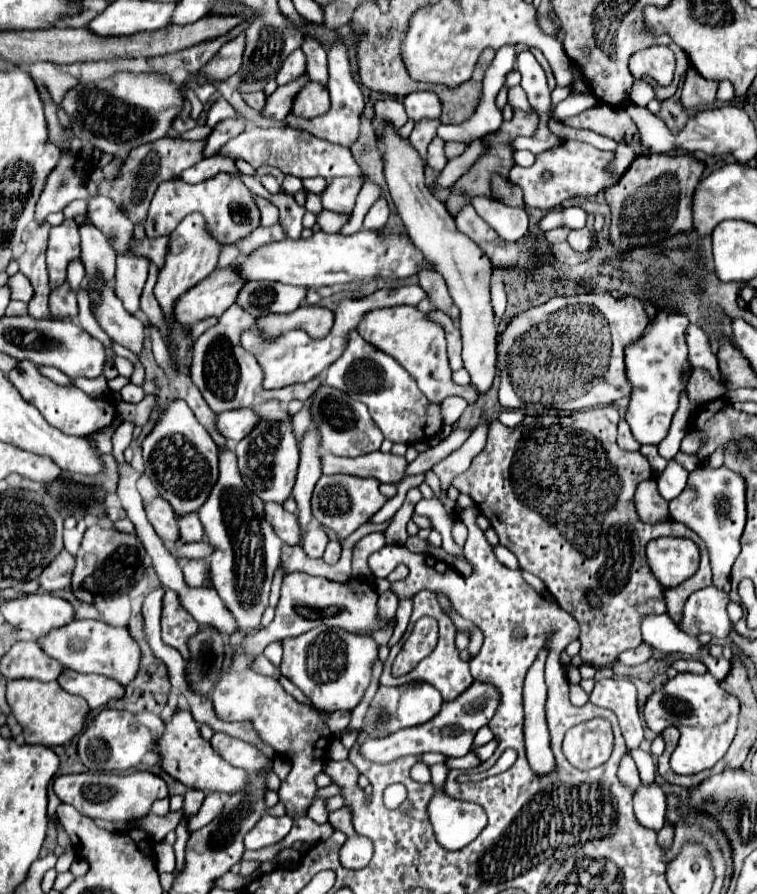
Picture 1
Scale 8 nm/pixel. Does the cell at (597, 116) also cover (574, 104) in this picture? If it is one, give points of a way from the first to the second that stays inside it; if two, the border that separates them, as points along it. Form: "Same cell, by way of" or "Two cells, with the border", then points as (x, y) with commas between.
Two cells, with the border (563, 123), (563, 121), (567, 118), (575, 117), (582, 113), (582, 111), (586, 111), (586, 109), (596, 107), (596, 105), (598, 105), (599, 102)

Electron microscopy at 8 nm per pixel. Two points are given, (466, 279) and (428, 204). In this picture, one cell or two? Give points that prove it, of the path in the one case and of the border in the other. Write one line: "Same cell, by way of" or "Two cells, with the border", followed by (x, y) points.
Same cell, by way of (453, 241)

